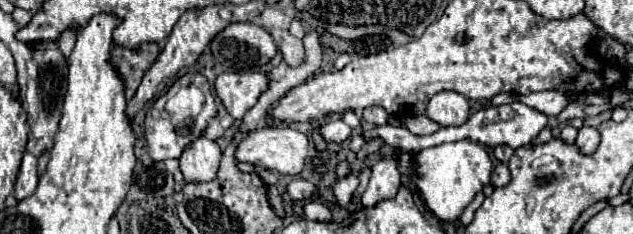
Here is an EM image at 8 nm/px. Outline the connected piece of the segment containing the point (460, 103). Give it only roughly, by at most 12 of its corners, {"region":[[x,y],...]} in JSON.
{"region":[[439,92],[425,114],[441,126],[461,126],[469,100],[459,92]]}

